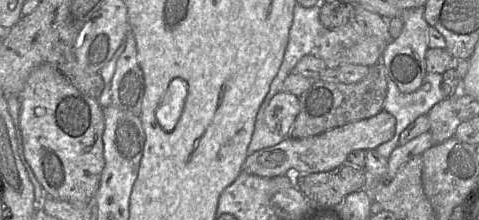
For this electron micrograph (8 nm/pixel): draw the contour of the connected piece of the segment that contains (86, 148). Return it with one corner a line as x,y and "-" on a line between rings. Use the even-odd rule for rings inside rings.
49,63
31,72
19,98
24,155
44,194
61,201
94,203
105,165
105,122
98,99
80,92

